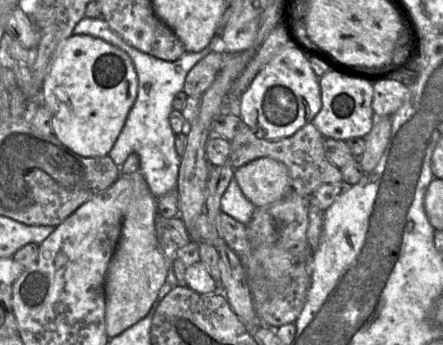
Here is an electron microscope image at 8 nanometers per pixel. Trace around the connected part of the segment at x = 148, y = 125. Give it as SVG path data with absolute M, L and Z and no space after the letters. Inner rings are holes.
M84 17L80 20L74 28L74 34L77 35L90 35L99 39L106 41L107 43L118 47L128 54L133 65L135 67L137 77L138 77L138 93L136 100L129 111L123 129L121 130L118 138L116 139L112 149L110 150L108 156L113 160L113 162L119 167L126 161L130 154L137 154L140 159L139 172L143 175L145 181L147 182L150 191L156 198L160 198L177 188L179 167L181 162L181 157L177 154L175 150L175 137L176 134L173 132L169 124L169 114L173 110L172 102L175 95L183 91L185 78L191 68L202 58L207 56L211 51L219 51L221 47L221 37L219 34L220 22L217 27L217 33L214 38L203 50L194 53L185 53L178 60L175 61L165 61L158 59L152 55L146 54L139 51L133 46L125 42L117 33L115 33L107 24L107 22L102 18L87 18Z

